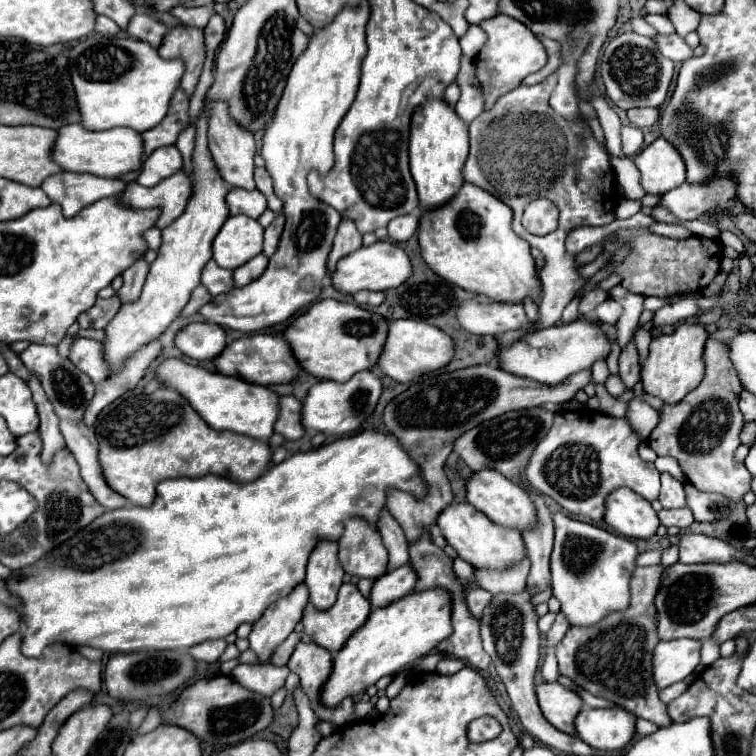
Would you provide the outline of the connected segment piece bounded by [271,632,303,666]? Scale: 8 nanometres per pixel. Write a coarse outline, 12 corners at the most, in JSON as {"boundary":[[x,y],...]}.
{"boundary":[[293,632],[271,656],[271,664],[287,666],[301,632]]}

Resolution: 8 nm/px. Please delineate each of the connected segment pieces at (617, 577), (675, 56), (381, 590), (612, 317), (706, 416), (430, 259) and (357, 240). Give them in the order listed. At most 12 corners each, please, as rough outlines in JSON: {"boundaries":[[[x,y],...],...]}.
{"boundaries":[[[553,514],[553,596],[569,626],[629,608],[637,546]],[[677,34],[655,36],[661,54],[683,64],[693,48]],[[405,564],[377,578],[369,600],[385,606],[409,594],[417,572]],[[605,300],[595,314],[605,324],[615,324],[623,308],[615,300]],[[723,340],[647,438],[701,492],[741,502],[741,382]],[[463,184],[421,214],[421,256],[491,302],[543,296],[511,208]],[[343,218],[329,254],[329,270],[339,258],[361,248],[355,222]]]}

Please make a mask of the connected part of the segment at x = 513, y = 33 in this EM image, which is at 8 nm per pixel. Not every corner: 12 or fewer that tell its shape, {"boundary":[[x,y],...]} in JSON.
{"boundary":[[505,14],[481,22],[478,86],[491,108],[547,64],[541,40]]}

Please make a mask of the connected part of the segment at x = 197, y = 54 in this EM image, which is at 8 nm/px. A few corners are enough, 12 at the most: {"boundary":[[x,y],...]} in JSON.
{"boundary":[[169,30],[159,46],[165,60],[183,60],[179,88],[191,98],[205,62],[203,30]]}

